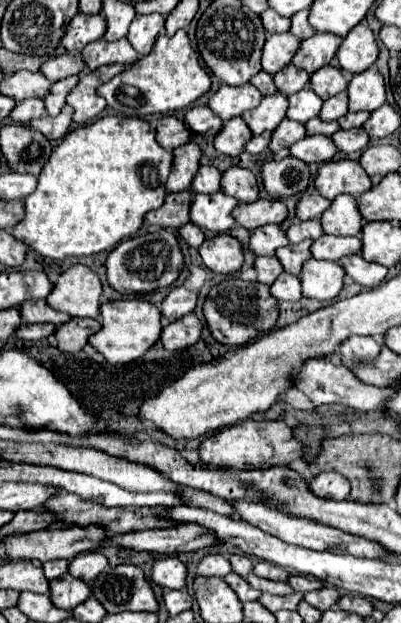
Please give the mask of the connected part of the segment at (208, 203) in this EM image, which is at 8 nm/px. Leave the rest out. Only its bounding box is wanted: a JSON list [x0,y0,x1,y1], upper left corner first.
[190,191,238,233]

